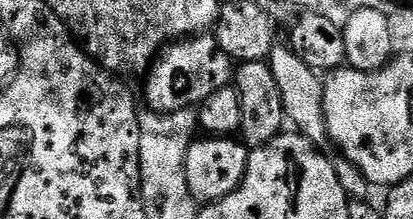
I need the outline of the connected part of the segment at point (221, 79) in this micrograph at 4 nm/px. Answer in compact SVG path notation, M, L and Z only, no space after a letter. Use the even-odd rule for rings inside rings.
M210 33L200 34L171 43L151 63L146 71L147 83L143 94L156 114L172 114L178 110L190 110L202 106L213 92L232 85L233 59L221 48Z

